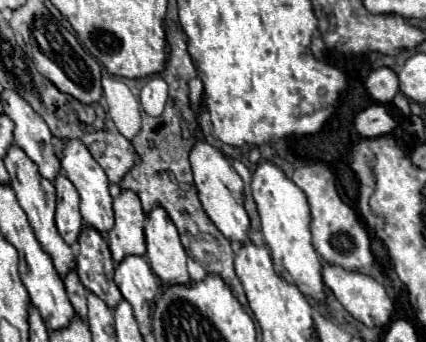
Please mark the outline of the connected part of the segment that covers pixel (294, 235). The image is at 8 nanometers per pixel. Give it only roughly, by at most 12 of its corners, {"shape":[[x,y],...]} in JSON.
{"shape":[[259,161],[251,193],[275,271],[323,301],[307,199]]}

